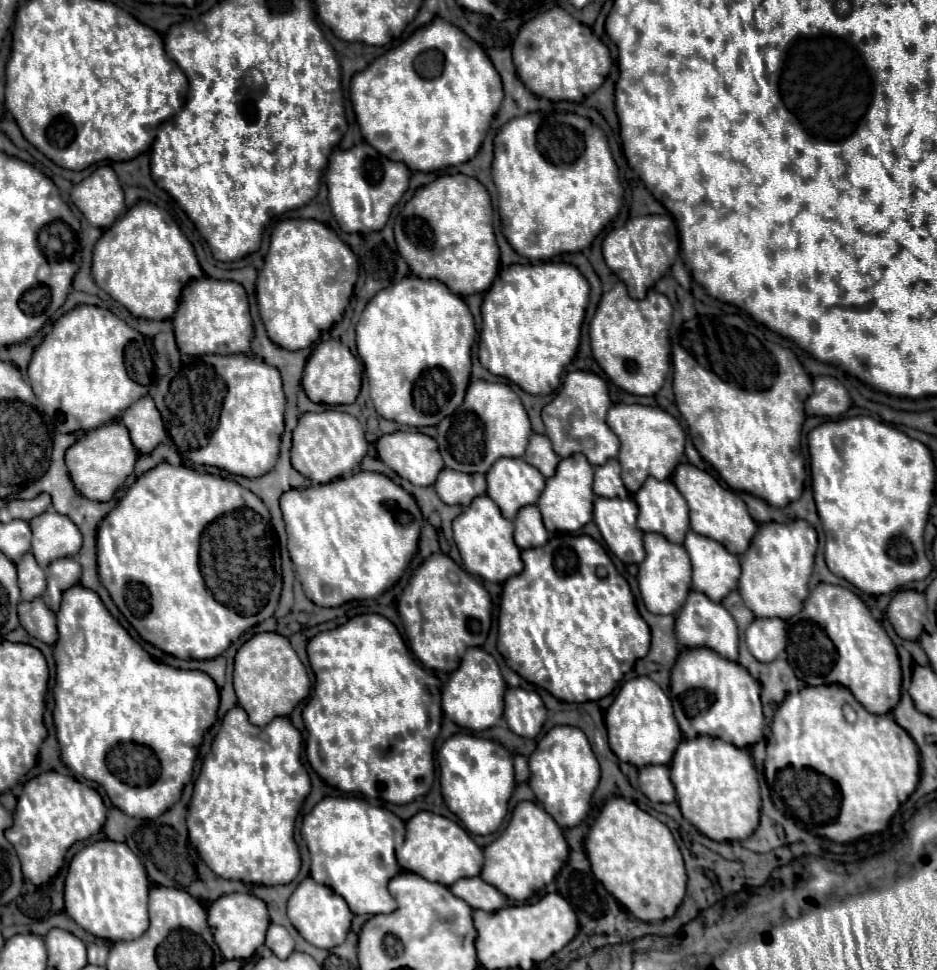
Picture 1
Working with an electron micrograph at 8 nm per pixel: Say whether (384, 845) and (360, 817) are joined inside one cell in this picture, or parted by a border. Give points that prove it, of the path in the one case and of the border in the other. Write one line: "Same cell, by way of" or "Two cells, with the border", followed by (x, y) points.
Same cell, by way of (370, 838)

